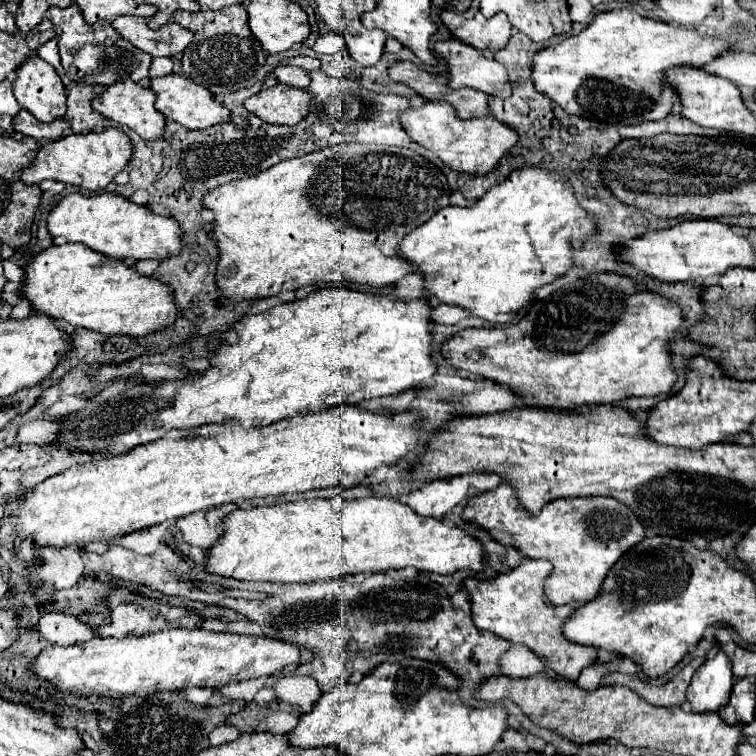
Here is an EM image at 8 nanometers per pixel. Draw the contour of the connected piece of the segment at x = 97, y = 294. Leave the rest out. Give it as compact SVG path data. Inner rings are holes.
M85 244L49 246L39 252L25 266L25 282L19 294L39 314L107 336L145 336L171 326L177 314L171 288L153 278L139 276L131 266L93 252Z

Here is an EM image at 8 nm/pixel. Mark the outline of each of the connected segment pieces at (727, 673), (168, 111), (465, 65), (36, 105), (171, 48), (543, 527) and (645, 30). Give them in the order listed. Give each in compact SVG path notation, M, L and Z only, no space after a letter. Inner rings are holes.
M723 652L707 660L693 676L687 688L687 700L695 712L717 712L729 700L733 688L731 662Z
M167 74L161 78L151 78L149 88L155 92L155 108L167 118L167 120L175 120L181 126L189 128L189 130L201 130L201 128L209 128L215 126L219 122L229 122L229 110L213 100L213 94L195 84L193 80L181 76L181 74Z
M451 38L451 40L443 40L443 42L435 42L433 50L445 58L447 64L447 88L451 90L459 90L459 88L473 88L479 92L485 92L489 96L497 96L497 98L509 98L511 96L511 82L507 78L507 68L499 62L495 62L493 58L485 58L479 50Z
M27 58L15 74L13 94L23 110L29 110L43 122L65 116L65 86L51 64L43 58Z
M119 16L113 22L113 28L129 40L135 48L151 54L151 56L177 56L187 48L193 40L193 34L179 26L177 22L169 22L159 30L151 30L145 18L139 16Z
M509 484L473 496L461 512L461 520L487 530L491 538L503 546L517 548L527 558L543 558L553 564L551 576L545 580L545 596L551 604L585 604L593 600L611 566L639 540L645 538L641 522L633 512L615 498L585 496L559 498L541 508L539 516L527 516L517 502Z
M617 8L597 14L595 20L577 36L563 38L557 46L539 50L533 56L533 84L537 92L555 100L565 112L587 120L607 124L641 124L645 120L661 120L675 104L679 104L675 90L663 82L665 70L683 64L695 64L699 68L701 64L713 62L717 56L727 52L731 42L733 40L729 38L703 38L695 30L673 28L661 20L637 16L635 10Z

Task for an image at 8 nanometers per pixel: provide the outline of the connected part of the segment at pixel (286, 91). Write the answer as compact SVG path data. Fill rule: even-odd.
M277 84L247 98L245 108L263 122L295 126L307 116L309 102L311 94L307 90Z

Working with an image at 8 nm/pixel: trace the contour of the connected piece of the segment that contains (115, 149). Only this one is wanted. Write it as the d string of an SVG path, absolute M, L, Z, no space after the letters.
M107 128L103 132L89 132L89 134L69 134L55 142L45 144L37 152L33 164L25 168L21 176L23 182L27 184L39 184L41 180L57 180L83 190L99 192L113 182L117 172L121 172L127 166L131 152L133 152L131 140L119 128Z

